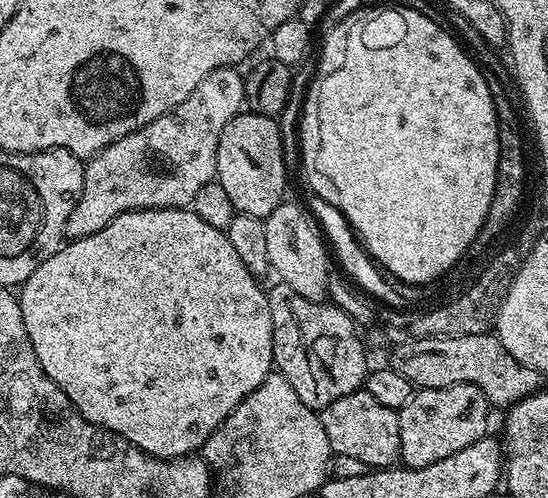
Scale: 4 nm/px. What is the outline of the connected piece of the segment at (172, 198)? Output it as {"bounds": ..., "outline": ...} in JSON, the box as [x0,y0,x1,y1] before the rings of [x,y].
{"bounds":[66,67,246,240],"outline":[[[237,67],[217,68],[180,102],[168,114],[148,122],[148,126],[140,126],[140,130],[132,130],[132,134],[124,134],[124,138],[116,138],[104,150],[85,161],[84,190],[80,194],[80,202],[68,214],[66,236],[70,240],[79,240],[88,234],[96,234],[96,230],[104,230],[112,218],[120,218],[125,212],[148,210],[149,208],[184,208],[193,205],[200,186],[204,186],[216,176],[216,146],[220,146],[220,134],[224,134],[224,126],[232,122],[232,118],[243,111],[246,104],[246,81]]]}

